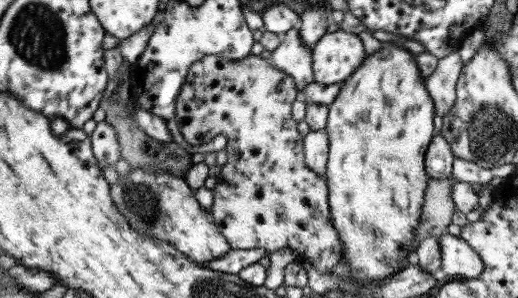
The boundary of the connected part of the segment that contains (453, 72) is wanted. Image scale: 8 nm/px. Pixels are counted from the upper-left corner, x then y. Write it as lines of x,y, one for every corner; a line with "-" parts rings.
456,50
438,59
435,69
425,78
425,89
432,99
435,114
448,115
449,106
455,99
455,84
460,74
462,62

